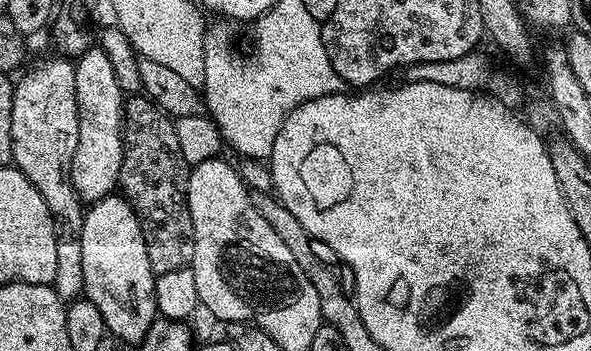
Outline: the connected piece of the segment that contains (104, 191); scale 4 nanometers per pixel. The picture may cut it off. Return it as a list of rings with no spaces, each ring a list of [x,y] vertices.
[[[98,47],[86,49],[74,62],[77,91],[77,151],[73,151],[71,182],[83,203],[94,203],[112,196],[119,183],[123,162],[123,107],[125,94],[113,75],[109,55]]]

